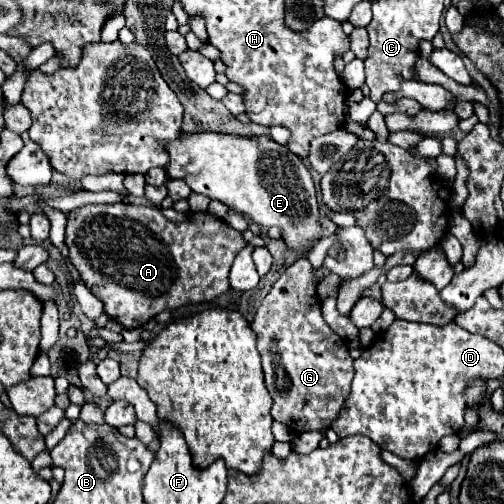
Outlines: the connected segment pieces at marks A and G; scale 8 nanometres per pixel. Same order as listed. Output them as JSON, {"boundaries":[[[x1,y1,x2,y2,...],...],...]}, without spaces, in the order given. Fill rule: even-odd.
{"boundaries":[[[88,204,68,214,66,244,70,260,82,274,88,290,104,302,104,312,118,320,124,328,138,328,164,310,176,310,186,304,212,302,222,296,230,284,230,266,246,240,230,228,222,218,210,212,194,212,184,222,168,220,158,208,132,204]],[[300,258,292,264,272,286,262,306,256,310,254,322,250,324,258,336,258,352,262,354,262,368,266,376,266,388,274,400,272,418,280,420,292,430,328,430,338,418,346,396,350,394,350,382,354,376,352,356,348,354,346,342,324,322,318,300,316,284,312,276,312,264,306,258]]]}

